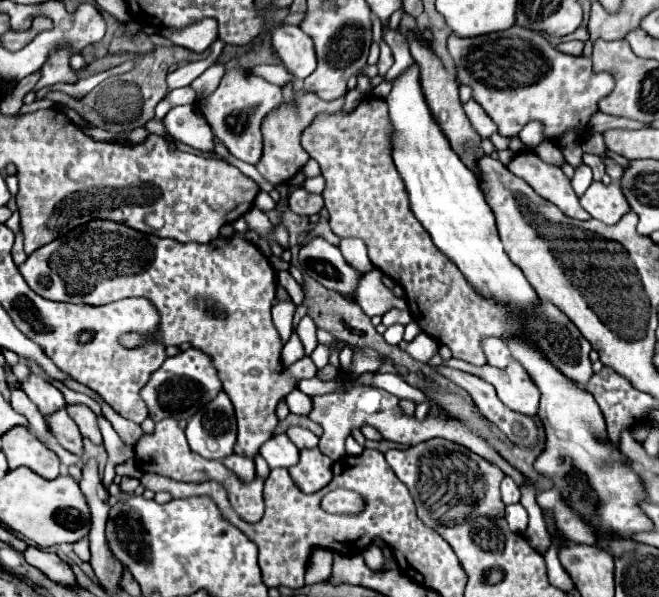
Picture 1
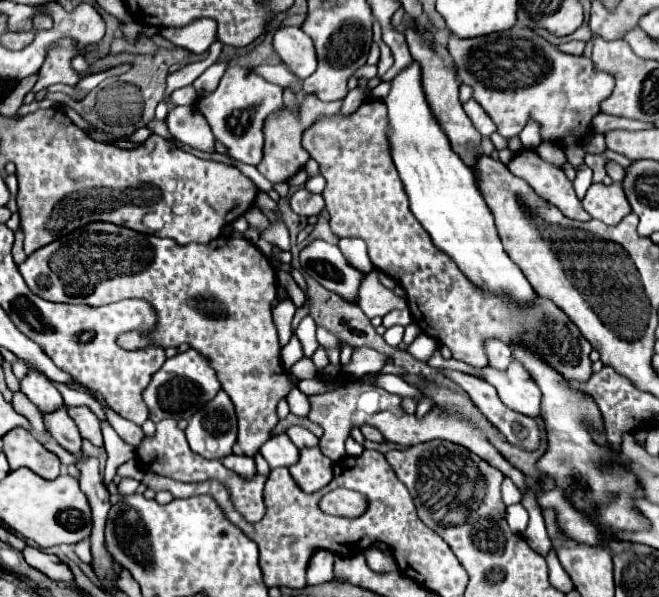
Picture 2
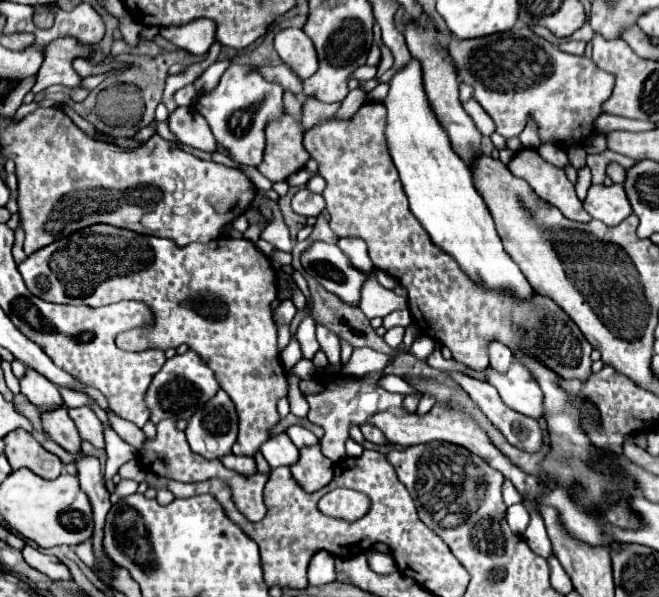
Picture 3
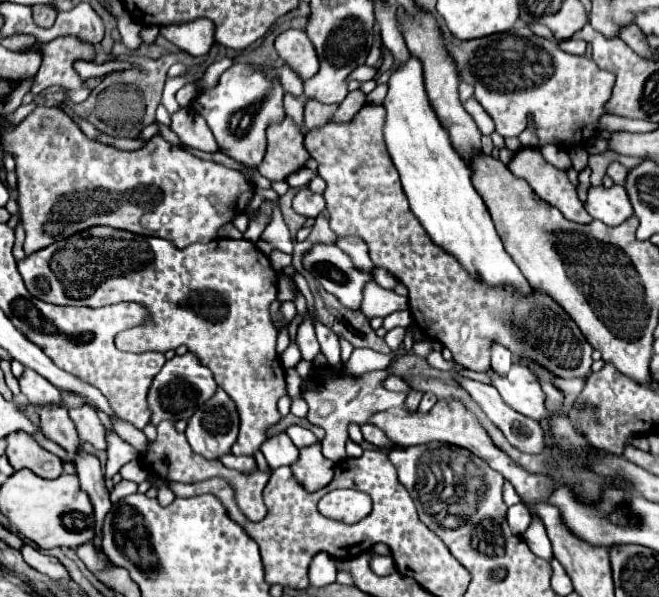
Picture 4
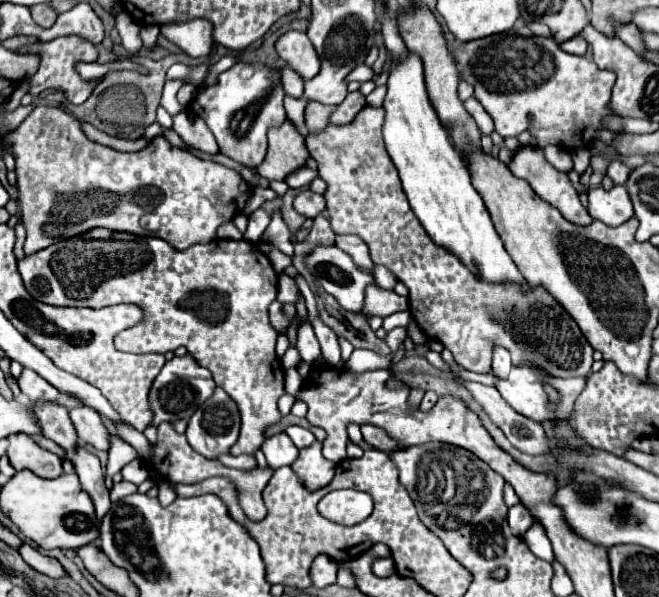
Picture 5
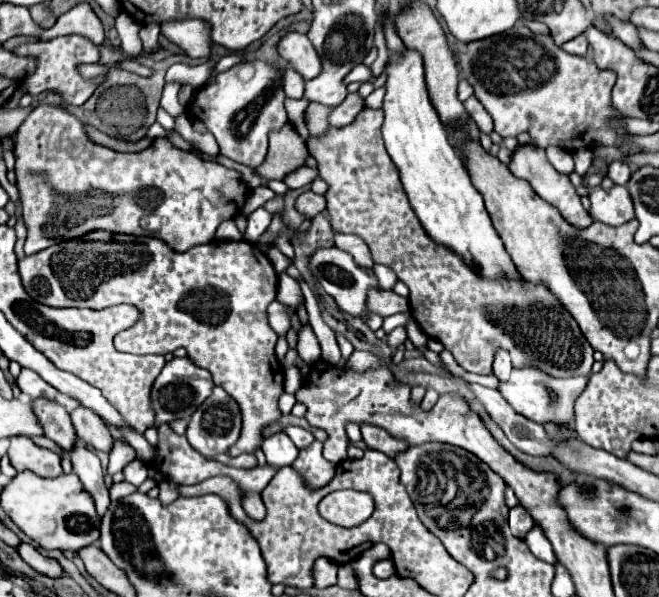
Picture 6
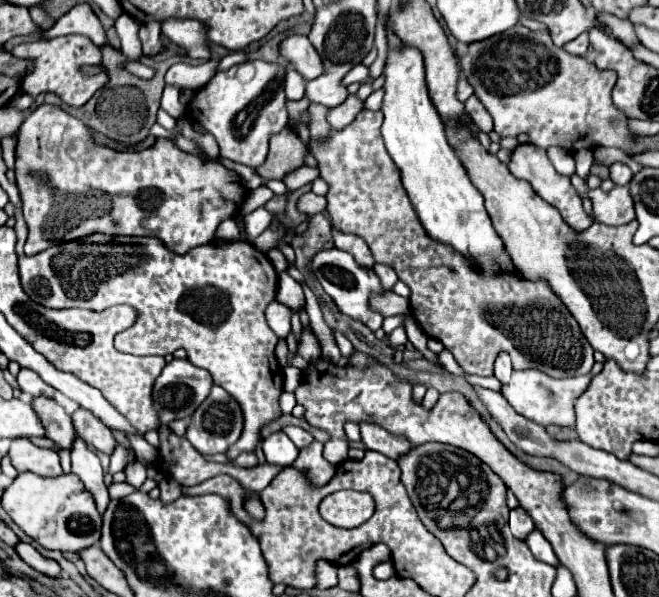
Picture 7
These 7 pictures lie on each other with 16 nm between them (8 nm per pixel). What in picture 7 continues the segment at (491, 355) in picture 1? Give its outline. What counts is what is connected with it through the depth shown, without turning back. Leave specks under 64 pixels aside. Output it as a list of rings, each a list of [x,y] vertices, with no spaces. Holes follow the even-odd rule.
[[[498,352],[496,362],[494,362],[494,376],[500,382],[508,382],[510,380],[510,374],[512,374],[512,364],[510,364],[508,352]]]

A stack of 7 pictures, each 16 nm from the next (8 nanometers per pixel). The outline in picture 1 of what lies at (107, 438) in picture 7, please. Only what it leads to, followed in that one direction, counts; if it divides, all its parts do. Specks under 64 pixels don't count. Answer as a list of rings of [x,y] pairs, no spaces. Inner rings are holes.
[[[68,404],[66,412],[78,424],[82,436],[90,438],[96,444],[102,444],[102,434],[100,434],[100,428],[96,424],[96,414],[86,404]]]

